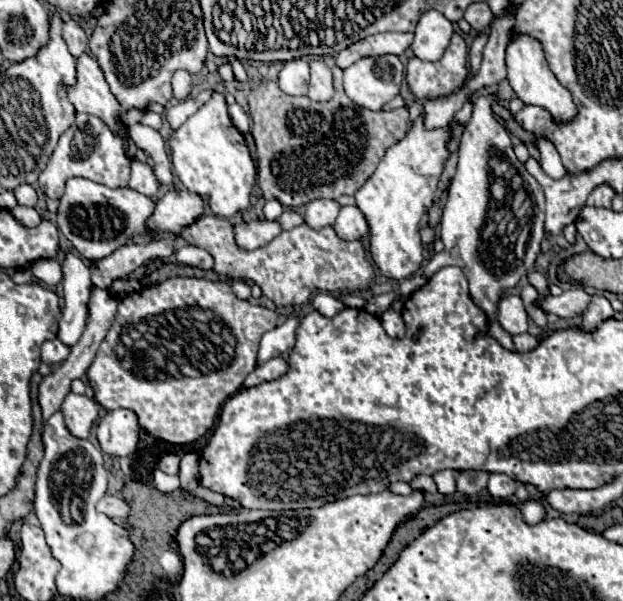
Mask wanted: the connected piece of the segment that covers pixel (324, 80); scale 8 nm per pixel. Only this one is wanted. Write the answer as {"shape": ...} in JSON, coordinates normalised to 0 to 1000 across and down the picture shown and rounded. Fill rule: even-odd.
{"shape":[[[517,98],[498,101],[498,151],[494,161],[501,168],[530,168],[536,158],[533,148],[533,121]]]}

